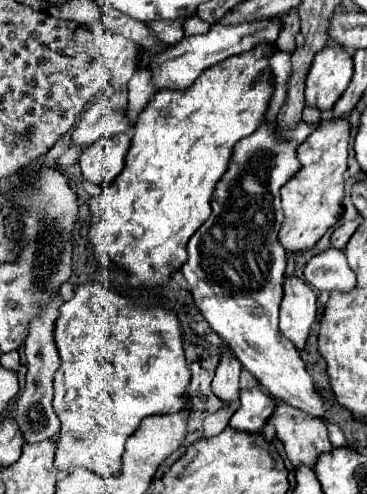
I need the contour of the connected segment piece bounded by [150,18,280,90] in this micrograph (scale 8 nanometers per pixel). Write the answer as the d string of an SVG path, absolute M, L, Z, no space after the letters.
M280 18L258 20L258 22L250 22L250 24L238 24L238 26L214 24L208 34L188 36L188 38L180 40L178 44L172 44L170 52L166 52L166 56L162 56L162 60L158 60L158 64L150 64L150 70L154 74L154 86L158 90L188 88L202 70L226 60L228 56L252 50L260 42L274 42L278 38L278 32L280 32Z

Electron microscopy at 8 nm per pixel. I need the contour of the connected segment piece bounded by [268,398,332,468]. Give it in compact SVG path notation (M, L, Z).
M274 398L274 402L276 408L268 418L268 424L276 428L278 440L286 448L288 460L294 466L306 464L314 468L318 454L332 450L324 420L302 412L280 398Z

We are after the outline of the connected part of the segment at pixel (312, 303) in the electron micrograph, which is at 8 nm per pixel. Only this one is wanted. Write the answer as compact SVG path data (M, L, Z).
M298 276L284 280L284 298L280 304L280 330L294 342L298 350L304 350L306 336L316 320L316 294Z

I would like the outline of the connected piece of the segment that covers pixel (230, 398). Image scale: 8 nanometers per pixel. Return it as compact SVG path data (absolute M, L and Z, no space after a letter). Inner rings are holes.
M232 354L220 356L220 364L212 380L212 392L226 406L240 398L240 372L242 372L242 364L236 360L236 356Z

